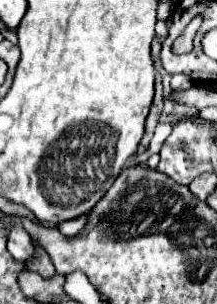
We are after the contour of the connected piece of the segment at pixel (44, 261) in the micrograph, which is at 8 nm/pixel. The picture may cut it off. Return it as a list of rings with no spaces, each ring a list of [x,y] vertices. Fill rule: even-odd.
[[[36,245],[36,251],[38,251],[38,257],[36,257],[34,261],[30,261],[30,263],[28,263],[28,267],[30,267],[32,271],[36,269],[44,279],[46,279],[46,277],[48,277],[48,279],[52,279],[56,271],[54,271],[54,265],[50,263],[50,257],[48,257],[48,255],[46,255],[46,251],[42,251],[38,245]]]

